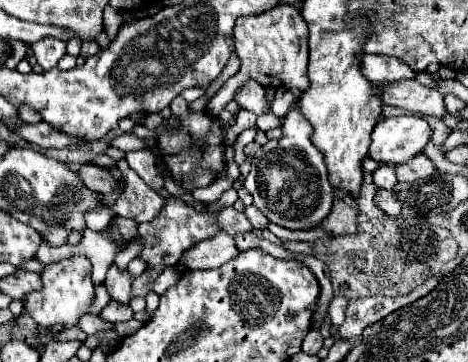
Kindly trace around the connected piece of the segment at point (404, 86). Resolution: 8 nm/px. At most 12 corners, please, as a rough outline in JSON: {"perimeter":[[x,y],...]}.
{"perimeter":[[416,80],[378,86],[382,102],[446,116],[444,96]]}

